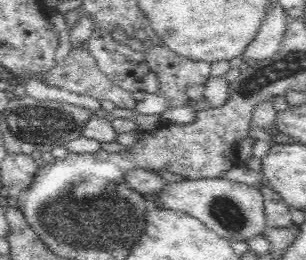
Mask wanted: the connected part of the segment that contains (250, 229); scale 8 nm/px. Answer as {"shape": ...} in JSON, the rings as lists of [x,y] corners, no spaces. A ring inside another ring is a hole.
{"shape":[[[222,177],[168,183],[158,194],[142,194],[142,197],[149,207],[162,206],[197,218],[208,229],[229,241],[250,240],[262,235],[267,226],[264,195],[260,189]]]}

